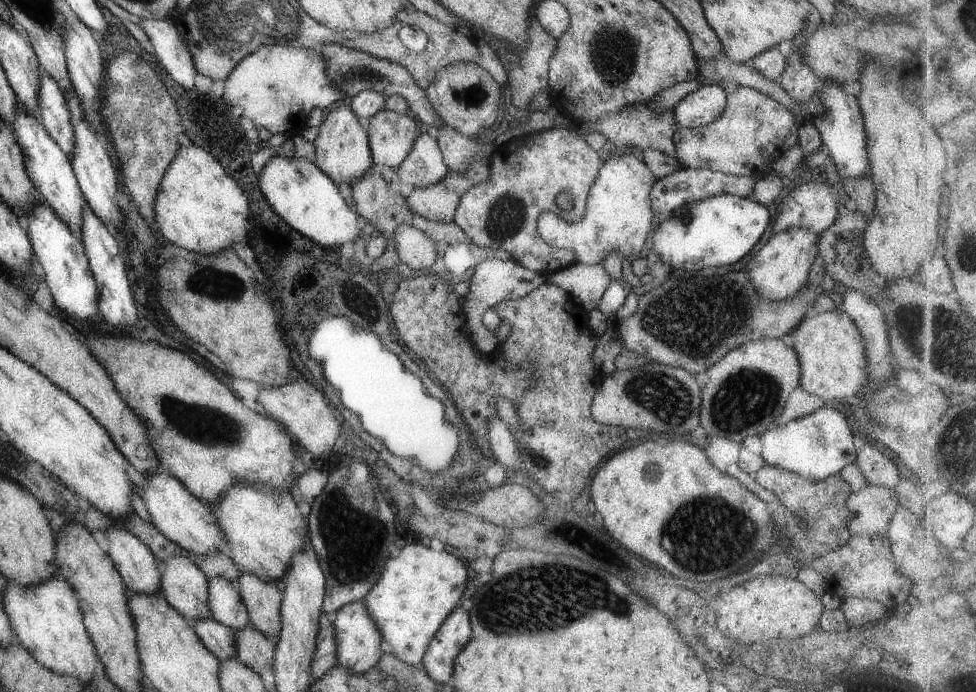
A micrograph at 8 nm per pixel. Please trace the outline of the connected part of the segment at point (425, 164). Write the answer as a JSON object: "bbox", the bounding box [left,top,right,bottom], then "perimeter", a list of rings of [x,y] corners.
{"bbox":[395,131,448,187],"perimeter":[[[419,131],[405,160],[395,174],[397,182],[413,187],[428,187],[439,182],[448,173],[437,139],[431,131]]]}

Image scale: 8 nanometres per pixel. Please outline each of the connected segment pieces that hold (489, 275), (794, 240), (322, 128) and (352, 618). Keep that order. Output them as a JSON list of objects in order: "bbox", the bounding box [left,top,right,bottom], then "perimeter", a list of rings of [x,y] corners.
[{"bbox":[462,258,546,356],"perimeter":[[[486,258],[475,265],[474,272],[470,277],[469,290],[463,298],[462,309],[470,340],[475,348],[477,348],[479,354],[485,356],[489,352],[493,352],[498,344],[500,344],[497,337],[481,321],[481,315],[484,310],[497,305],[504,298],[516,299],[525,296],[533,290],[533,287],[545,283],[546,277],[546,275],[535,273],[522,267],[513,260],[500,261],[499,259]]]},{"bbox":[747,227,818,301],"perimeter":[[[791,227],[775,233],[757,250],[753,258],[747,262],[750,283],[759,296],[770,301],[782,301],[792,297],[805,285],[809,266],[818,254],[816,240],[818,235],[809,229]]]},{"bbox":[314,102,372,185],"perimeter":[[[346,102],[335,104],[329,108],[318,125],[319,133],[314,144],[314,165],[326,174],[336,185],[356,181],[363,176],[372,162],[368,145],[368,134],[365,124],[356,117]]]},{"bbox":[334,600,381,673],"perimeter":[[[361,600],[344,604],[336,611],[334,626],[334,641],[336,646],[336,664],[344,668],[348,673],[365,673],[368,668],[374,667],[381,658],[381,633],[377,625],[366,611]]]}]

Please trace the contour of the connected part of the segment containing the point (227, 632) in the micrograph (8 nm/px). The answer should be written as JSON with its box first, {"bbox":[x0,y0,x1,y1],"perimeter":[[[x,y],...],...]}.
{"bbox":[191,618,234,662],"perimeter":[[[212,618],[191,622],[199,640],[205,648],[221,662],[234,656],[234,630],[223,626]]]}

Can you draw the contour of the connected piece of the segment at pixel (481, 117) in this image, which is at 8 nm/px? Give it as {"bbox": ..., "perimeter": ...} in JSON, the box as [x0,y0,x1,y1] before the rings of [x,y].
{"bbox":[424,61,499,138],"perimeter":[[[457,61],[439,69],[424,91],[429,104],[445,125],[449,125],[463,136],[476,138],[496,119],[499,87],[489,72],[478,64]]]}

